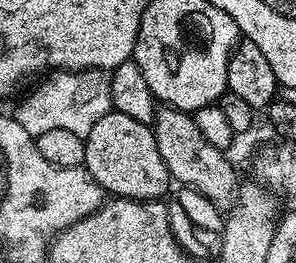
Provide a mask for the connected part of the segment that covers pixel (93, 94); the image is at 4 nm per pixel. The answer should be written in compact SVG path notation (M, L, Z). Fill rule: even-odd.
M58 69L46 77L47 79L19 105L16 112L18 123L33 137L51 129L68 129L71 133L85 137L92 125L96 125L100 117L111 111L110 81L101 70Z

